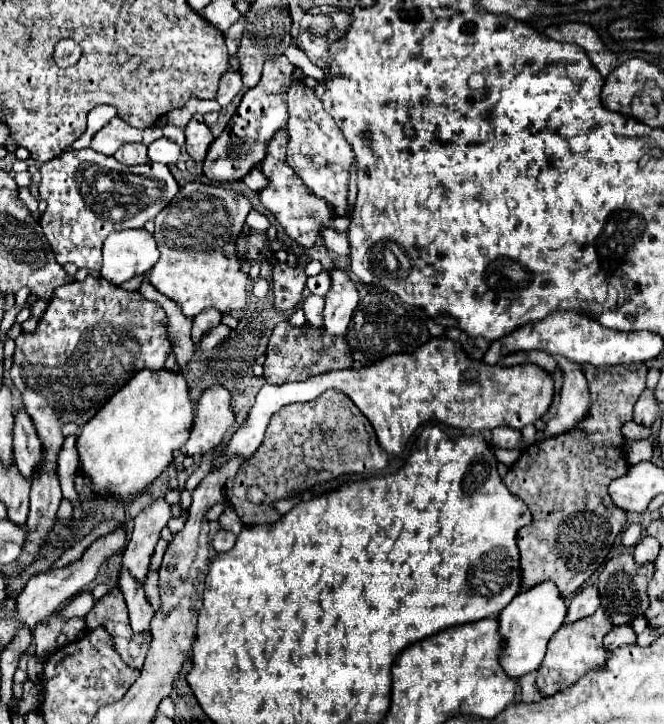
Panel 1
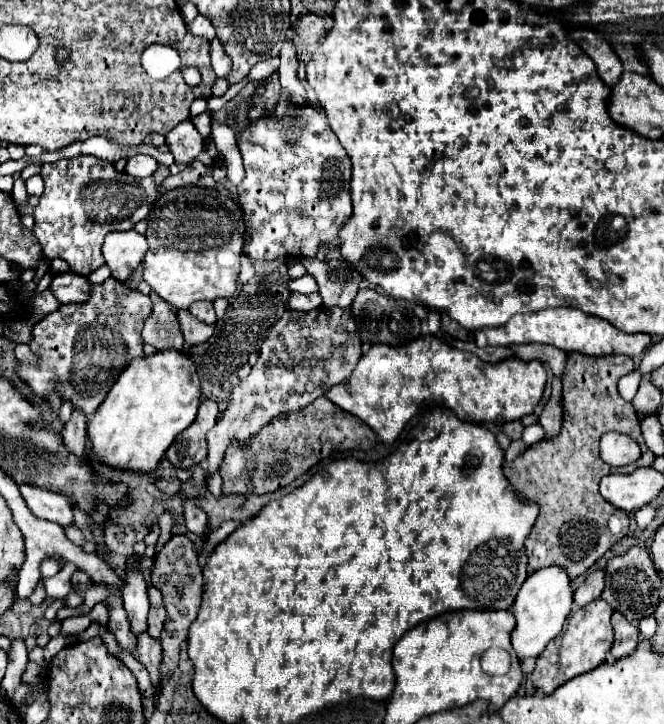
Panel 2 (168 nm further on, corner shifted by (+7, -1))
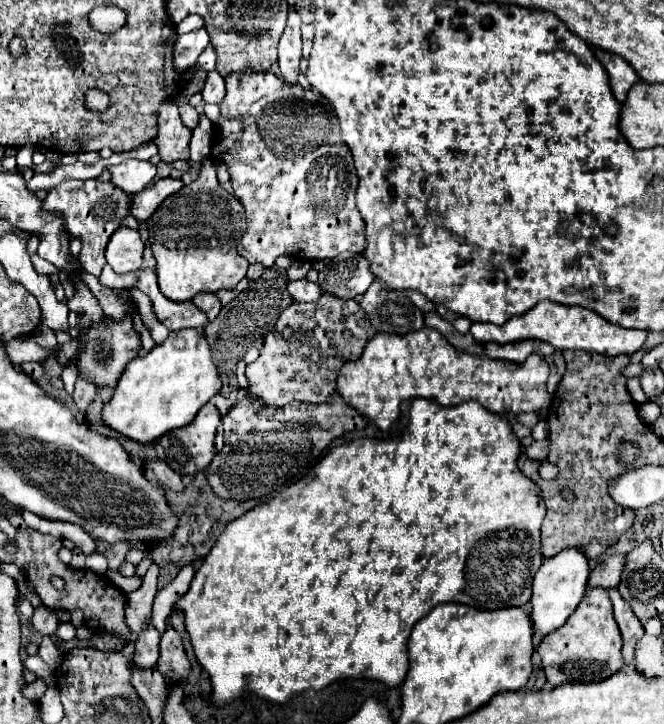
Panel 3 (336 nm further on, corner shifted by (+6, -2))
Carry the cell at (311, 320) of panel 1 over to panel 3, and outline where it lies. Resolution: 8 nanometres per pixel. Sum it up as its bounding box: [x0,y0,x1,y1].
[287,278,323,302]

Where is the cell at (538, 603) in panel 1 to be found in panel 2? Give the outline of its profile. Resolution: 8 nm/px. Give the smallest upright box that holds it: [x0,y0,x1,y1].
[512,565,574,659]

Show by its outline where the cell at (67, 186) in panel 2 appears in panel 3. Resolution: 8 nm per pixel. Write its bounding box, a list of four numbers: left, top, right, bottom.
[41,178,133,276]

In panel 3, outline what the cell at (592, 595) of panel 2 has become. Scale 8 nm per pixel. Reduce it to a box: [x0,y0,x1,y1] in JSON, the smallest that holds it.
[587,554,625,590]

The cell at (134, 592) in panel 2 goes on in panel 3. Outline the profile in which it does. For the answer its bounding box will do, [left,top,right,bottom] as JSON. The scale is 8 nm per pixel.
[133,622,159,668]

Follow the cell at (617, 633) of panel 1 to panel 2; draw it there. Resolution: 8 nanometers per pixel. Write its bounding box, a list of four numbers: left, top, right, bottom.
[612,611,638,659]

